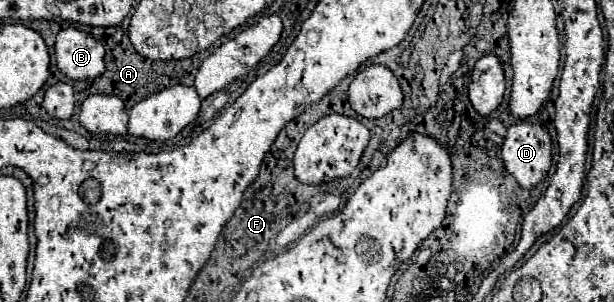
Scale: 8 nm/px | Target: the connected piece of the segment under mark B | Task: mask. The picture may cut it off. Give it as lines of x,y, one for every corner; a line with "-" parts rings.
63,28
55,40
55,58
59,72
71,80
97,78
105,70
105,48
91,34
77,28

